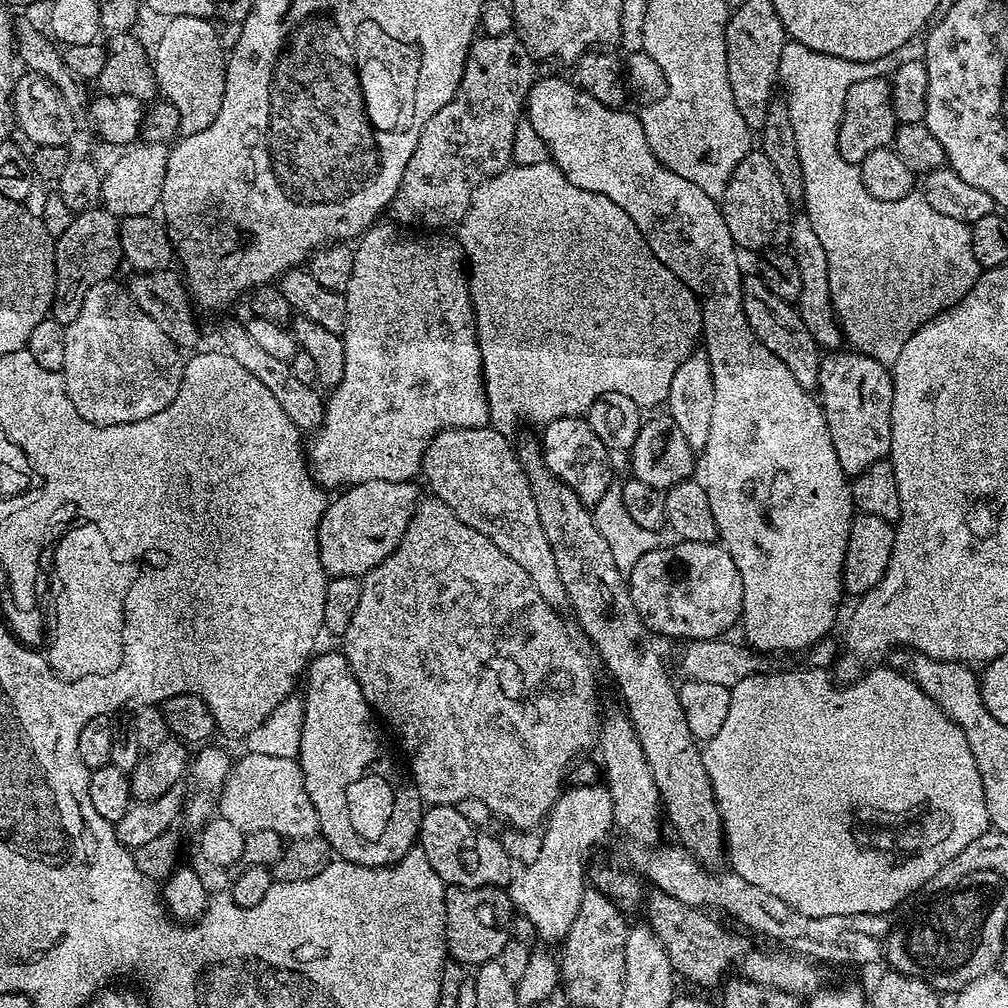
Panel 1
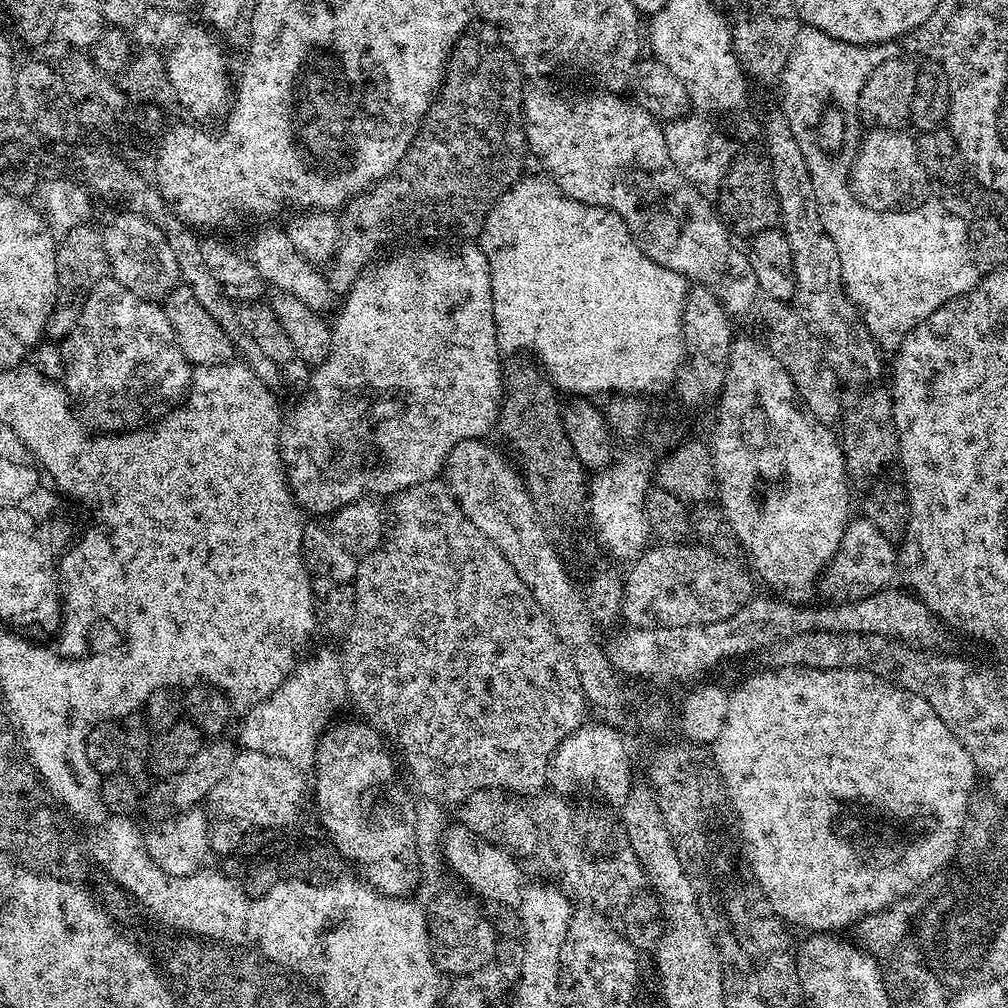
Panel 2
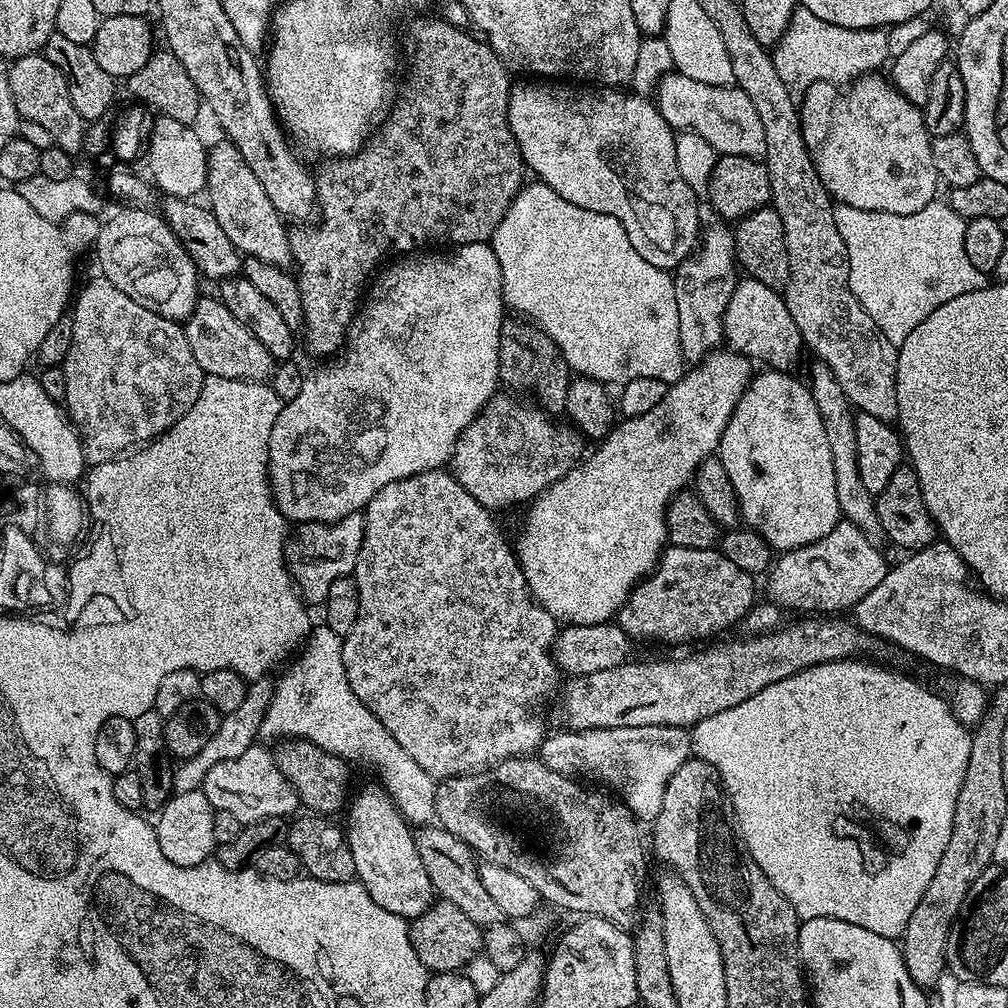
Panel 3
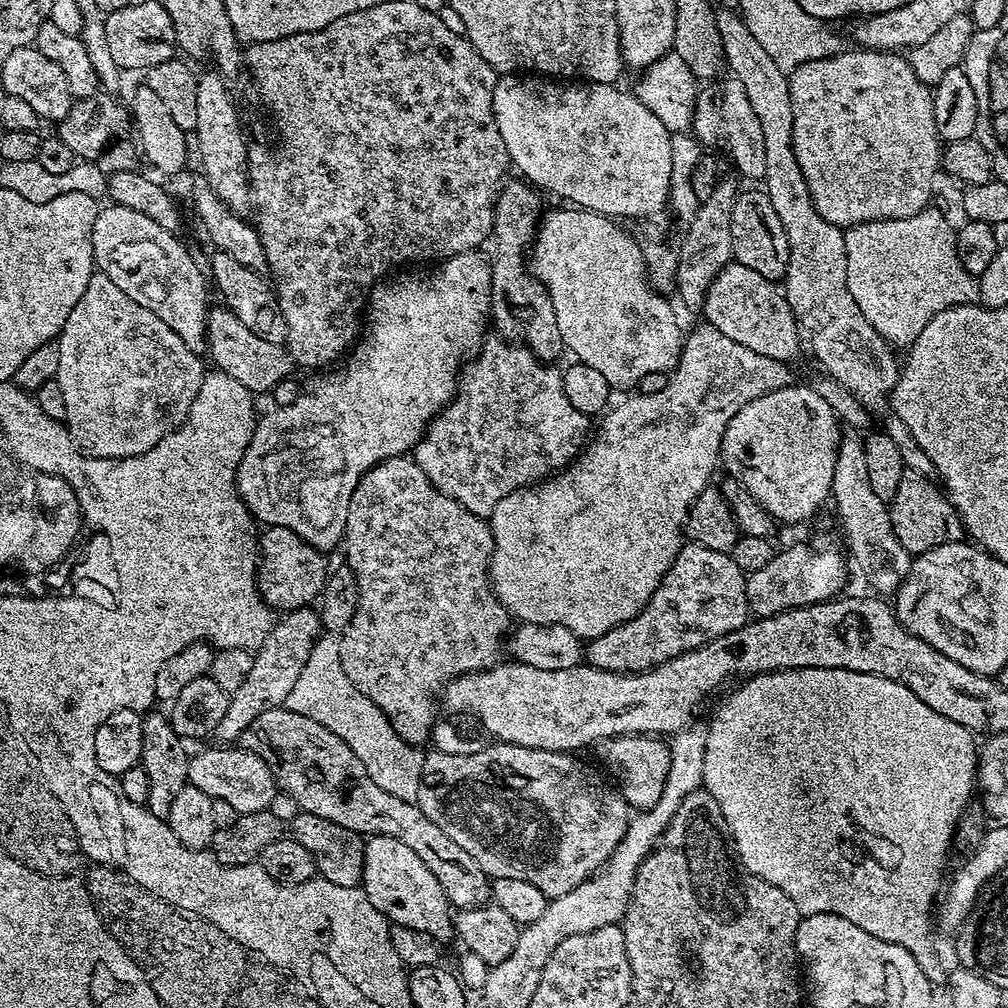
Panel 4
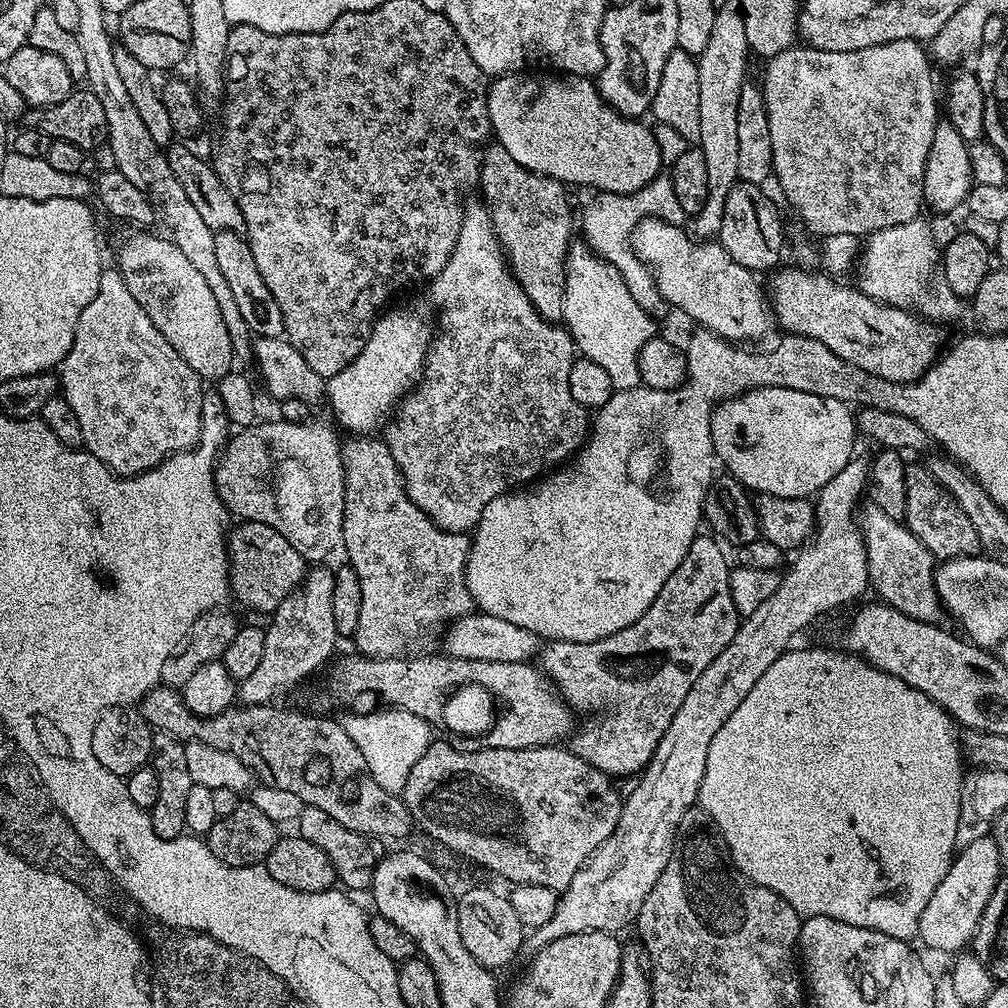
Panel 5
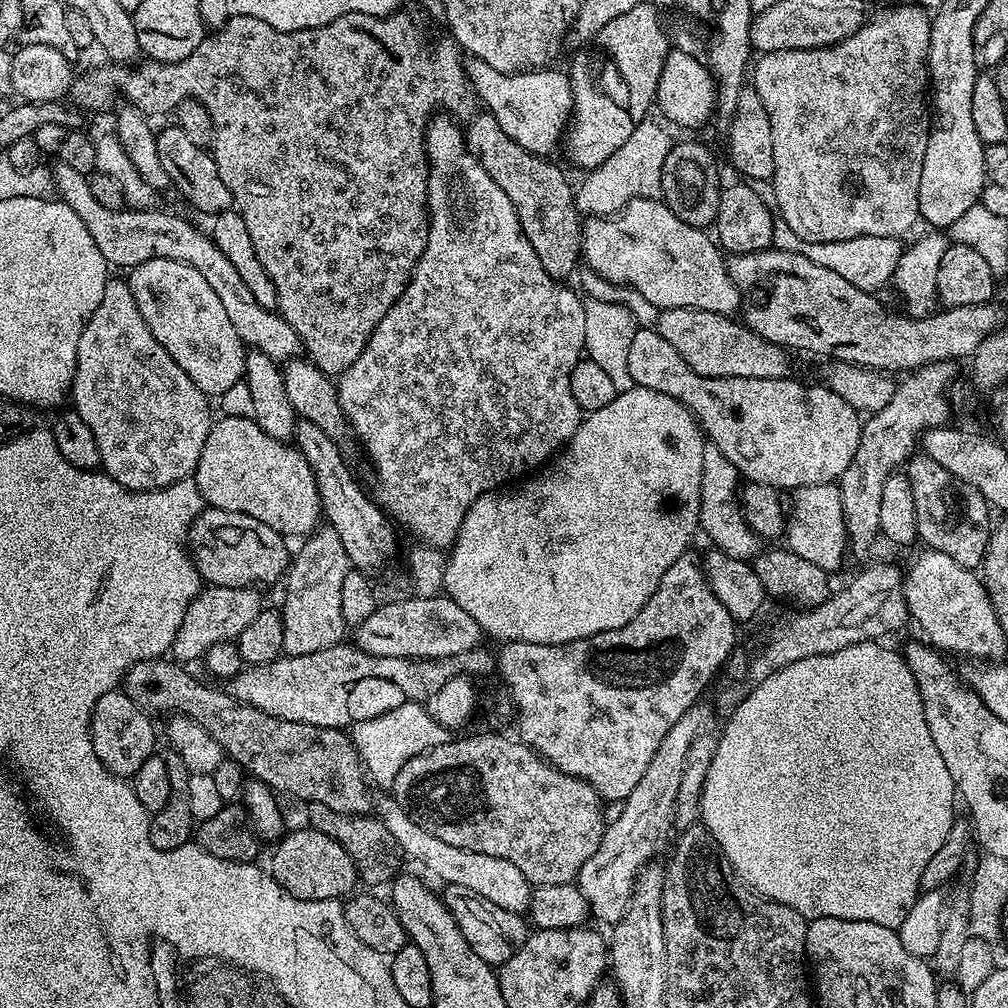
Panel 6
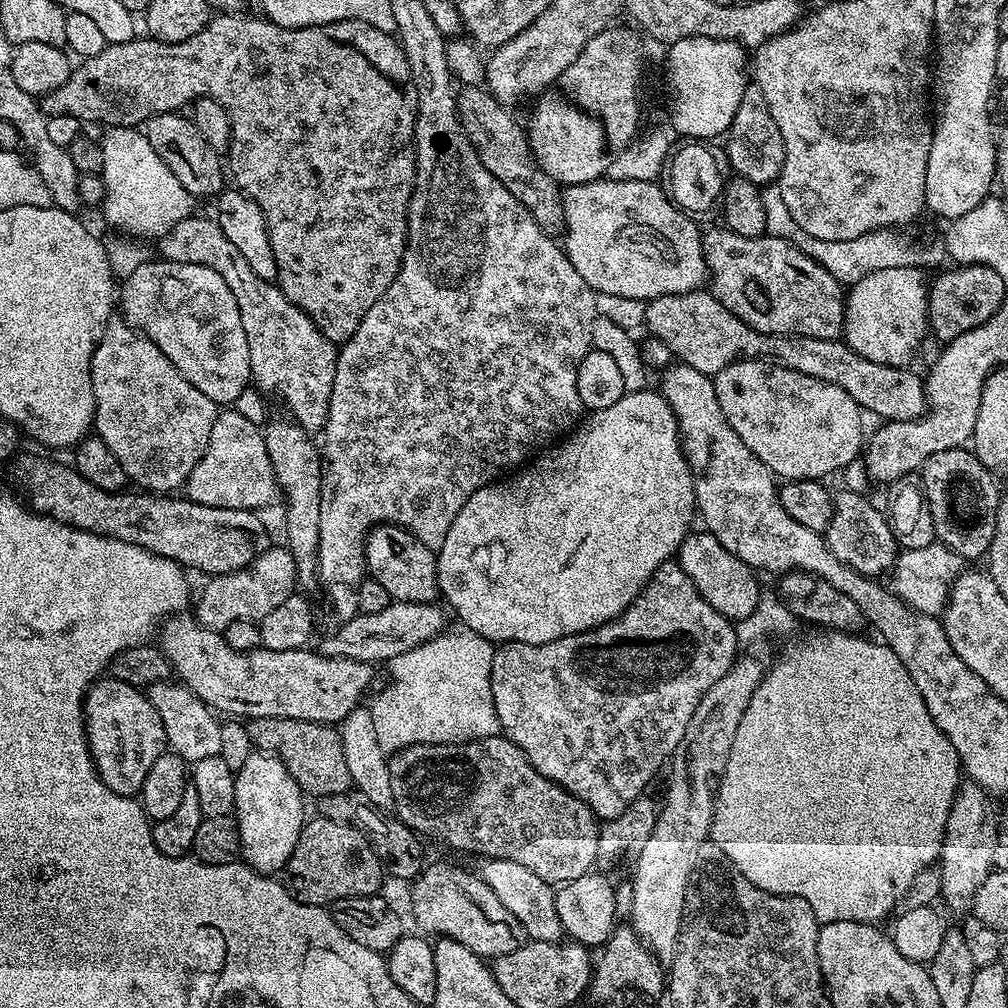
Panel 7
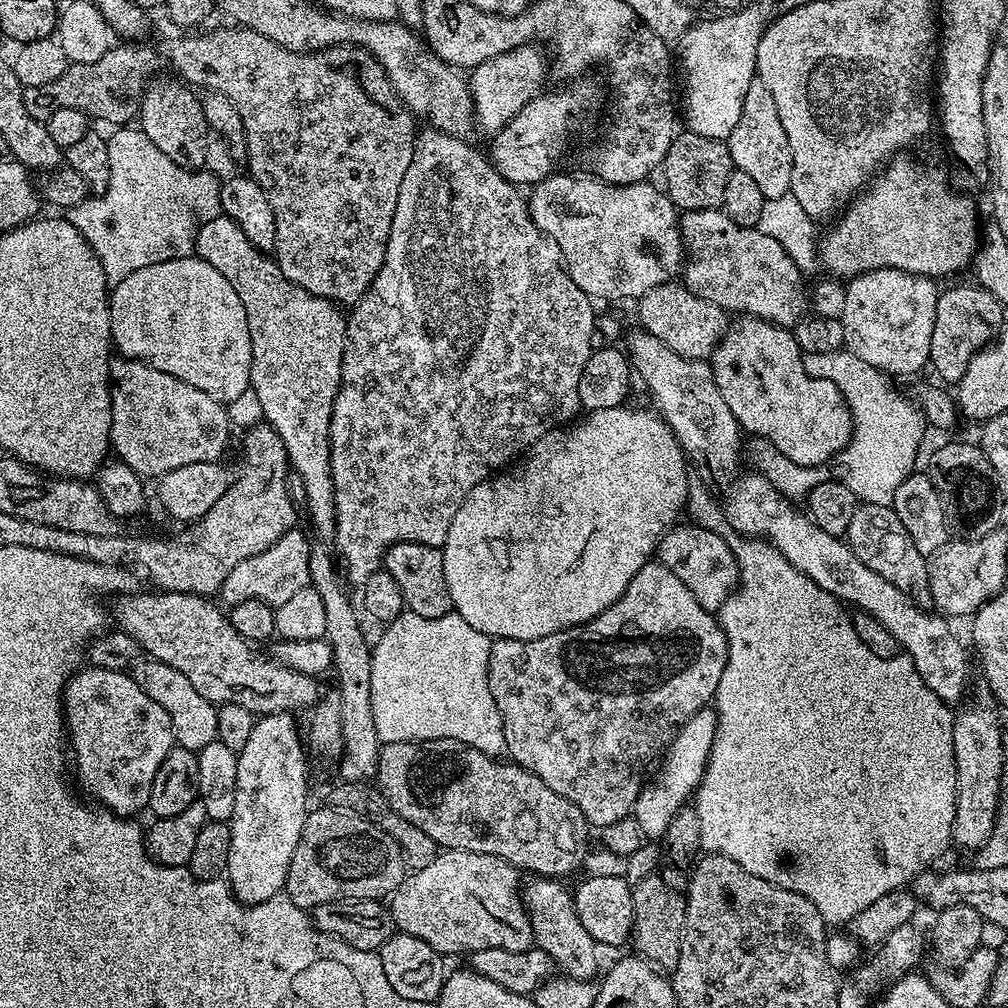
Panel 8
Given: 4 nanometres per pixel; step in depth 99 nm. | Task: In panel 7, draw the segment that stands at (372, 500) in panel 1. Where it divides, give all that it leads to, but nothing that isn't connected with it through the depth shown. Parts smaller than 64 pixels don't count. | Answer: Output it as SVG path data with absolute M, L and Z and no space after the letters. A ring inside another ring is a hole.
M23 454L17 455L11 461L12 480L17 484L15 487L33 512L41 516L49 516L78 530L97 532L99 536L109 536L118 538L122 542L130 542L134 546L145 548L147 552L153 552L162 558L170 558L185 570L193 568L196 572L208 572L209 577L245 568L270 547L268 532L264 529L263 522L256 517L259 515L255 511L246 508L202 506L187 498L179 500L179 495L176 494L153 494L143 490L132 491L133 493L128 492L129 490L107 492L91 484L82 474L78 474L75 467L65 464L59 464L56 460L47 460L44 456L23 456Z

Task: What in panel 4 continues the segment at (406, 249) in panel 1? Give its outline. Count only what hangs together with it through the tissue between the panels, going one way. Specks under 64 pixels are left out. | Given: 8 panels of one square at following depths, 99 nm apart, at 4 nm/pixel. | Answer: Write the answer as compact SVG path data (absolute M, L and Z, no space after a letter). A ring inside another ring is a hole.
M476 250L463 252L448 260L439 261L433 267L436 268L433 272L424 272L421 276L400 276L397 280L385 278L374 285L368 297L367 307L370 311L366 316L366 327L363 329L358 343L351 349L350 355L343 361L344 368L336 366L323 374L313 375L316 377L309 384L303 385L303 394L298 398L298 402L273 407L271 409L273 412L268 412L265 416L263 413L257 419L256 429L250 438L250 446L246 446L246 450L242 454L242 462L236 471L236 489L242 502L252 511L253 517L261 525L286 526L286 530L294 530L294 534L298 534L298 538L302 538L310 546L321 550L329 550L328 548L334 547L335 544L337 547L341 543L346 526L346 514L350 514L350 500L354 498L354 490L358 486L358 482L375 464L380 464L383 460L389 460L395 456L411 453L415 449L416 443L424 439L424 434L428 431L428 425L431 424L432 419L456 395L462 371L462 361L469 354L479 352L485 343L484 327L488 324L488 303L494 300L494 293L492 291L492 266L489 257L487 255L485 257L479 256L480 254Z

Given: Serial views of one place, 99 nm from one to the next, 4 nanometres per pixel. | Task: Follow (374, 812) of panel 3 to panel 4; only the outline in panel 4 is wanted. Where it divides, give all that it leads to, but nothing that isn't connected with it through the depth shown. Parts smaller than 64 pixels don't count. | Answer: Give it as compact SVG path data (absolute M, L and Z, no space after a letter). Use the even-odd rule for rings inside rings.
M369 836L364 846L364 893L370 898L374 910L382 913L392 924L418 930L433 936L438 942L453 939L454 909L448 903L438 878L430 874L426 862L405 846L398 838Z

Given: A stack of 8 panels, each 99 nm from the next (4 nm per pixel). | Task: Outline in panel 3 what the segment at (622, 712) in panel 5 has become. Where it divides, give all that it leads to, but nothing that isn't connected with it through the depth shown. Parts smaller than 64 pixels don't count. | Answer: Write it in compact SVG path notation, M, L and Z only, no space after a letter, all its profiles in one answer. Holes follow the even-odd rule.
M668 546L661 552L659 564L620 607L618 623L636 642L657 640L660 644L684 644L687 640L704 640L739 625L754 607L756 583L754 577L746 574L746 570L738 570L716 548Z

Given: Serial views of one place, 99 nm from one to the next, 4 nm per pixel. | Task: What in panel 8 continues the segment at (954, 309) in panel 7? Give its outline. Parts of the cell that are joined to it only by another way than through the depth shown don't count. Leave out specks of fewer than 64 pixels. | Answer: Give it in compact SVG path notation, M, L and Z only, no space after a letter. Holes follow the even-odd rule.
M975 283L964 284L961 288L948 288L939 293L937 298L937 318L934 320L934 332L930 339L928 364L944 380L959 382L962 374L966 374L966 366L976 352L989 347L1000 334L1000 328L1006 323L1006 305L999 301L994 294L990 294L984 287Z

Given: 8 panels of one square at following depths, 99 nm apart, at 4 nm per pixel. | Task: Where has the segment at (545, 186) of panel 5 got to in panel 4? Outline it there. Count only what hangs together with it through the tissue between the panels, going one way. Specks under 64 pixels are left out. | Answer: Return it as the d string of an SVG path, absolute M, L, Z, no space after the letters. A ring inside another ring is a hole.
M509 179L496 197L496 218L492 223L492 236L494 241L496 240L496 257L493 255L490 260L492 291L516 311L516 316L524 327L523 343L532 350L532 353L542 361L556 362L560 351L563 353L566 348L562 330L558 326L558 314L554 310L551 294L543 282L537 280L530 271L528 257L542 223L541 193L523 179L515 179Z

